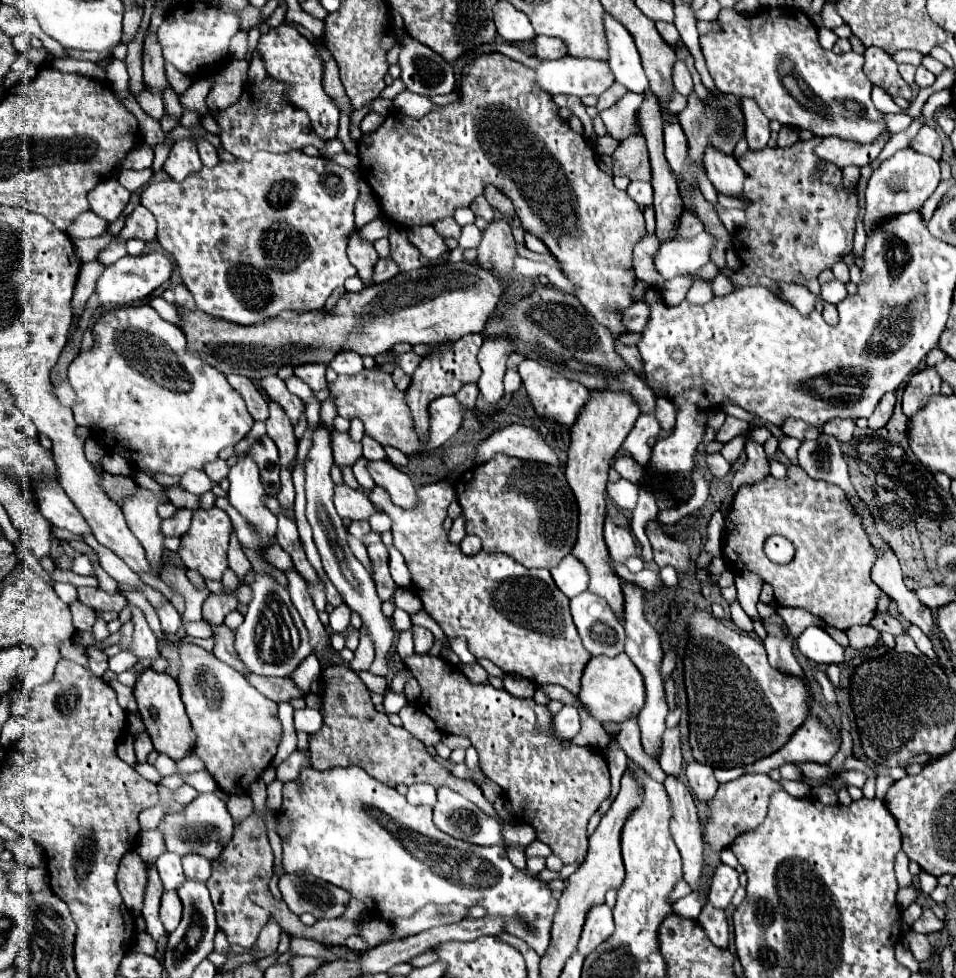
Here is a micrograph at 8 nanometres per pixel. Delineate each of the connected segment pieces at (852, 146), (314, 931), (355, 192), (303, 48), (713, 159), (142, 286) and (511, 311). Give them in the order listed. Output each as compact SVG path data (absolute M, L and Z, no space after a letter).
M885 131L881 133L879 139L875 139L873 143L857 143L857 141L849 141L849 139L839 139L839 137L827 137L823 139L817 147L815 153L829 163L835 163L837 167L847 167L847 165L857 165L863 167L871 161L877 159L877 155L881 153L881 149L885 147L885 143L891 139L891 133Z
M251 813L247 819L235 823L235 837L227 849L213 861L213 873L207 881L213 907L217 911L217 925L227 935L229 945L251 947L257 941L259 931L275 919L275 923L293 937L315 939L327 947L341 947L349 935L361 931L361 923L349 919L321 919L313 927L299 921L295 913L287 909L283 901L277 901L269 893L269 881L273 877L273 851L267 841L267 823L261 815Z
M263 151L263 153L257 153L253 157L253 161L235 161L235 163L221 161L213 169L203 167L199 173L187 177L181 183L169 181L169 179L149 183L141 193L141 205L147 207L155 215L157 241L161 243L161 247L167 253L171 253L175 257L183 283L195 297L197 309L201 309L213 317L239 323L239 325L255 325L255 323L263 323L267 319L275 317L279 311L285 311L285 309L291 309L297 313L323 309L323 305L325 305L327 297L333 293L333 289L341 287L347 277L355 275L355 267L347 259L345 251L347 251L347 241L349 241L351 233L357 229L355 221L353 221L353 205L355 205L357 197L359 197L359 189L357 189L357 173L355 171L349 171L337 163L331 163L325 157L309 157L303 151L287 151L287 153L277 153L277 155Z
M283 23L271 29L269 33L261 35L257 49L263 55L267 73L287 85L287 99L309 113L311 125L321 139L331 141L339 129L339 109L335 107L335 103L331 103L331 99L323 91L323 83L321 83L323 65L319 61L319 55L315 53L315 47L295 27Z
M707 147L703 155L703 165L709 181L715 185L719 193L727 197L735 197L743 189L745 173L733 155Z
M151 251L145 255L137 255L137 257L123 257L117 263L105 267L103 275L97 281L95 293L101 299L101 305L105 307L125 307L125 305L133 305L137 301L143 301L149 297L149 293L153 293L157 287L161 287L165 281L169 281L173 273L173 263L165 253L159 251Z
M539 287L529 297L523 297L513 307L509 307L505 315L491 319L485 333L513 335L517 353L523 353L527 359L539 361L541 365L567 375L567 379L583 383L587 389L631 393L641 413L651 413L655 409L657 397L645 385L645 381L625 365L619 353L615 353L611 331L605 329L605 325L599 325L575 295L567 295L551 287Z

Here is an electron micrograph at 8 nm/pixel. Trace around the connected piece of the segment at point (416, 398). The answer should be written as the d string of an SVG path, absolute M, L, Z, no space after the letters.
M471 333L471 335L461 337L459 341L449 341L449 349L431 349L421 359L419 367L413 373L411 387L405 393L407 405L413 413L417 433L421 437L427 437L427 431L429 431L429 413L427 413L429 403L441 395L455 395L465 383L471 383L473 379L481 377L481 369L477 363L477 351L479 351L481 343L483 343L483 335Z

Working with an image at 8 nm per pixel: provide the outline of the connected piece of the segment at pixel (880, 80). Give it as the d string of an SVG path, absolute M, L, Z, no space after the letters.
M869 47L865 49L863 57L865 57L863 65L865 75L873 85L881 87L891 97L903 97L907 101L911 99L911 87L899 77L897 63L887 53L883 53L883 49Z

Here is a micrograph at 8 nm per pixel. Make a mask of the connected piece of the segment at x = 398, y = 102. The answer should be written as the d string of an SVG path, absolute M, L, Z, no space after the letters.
M409 89L401 91L401 93L393 99L393 105L395 105L399 111L407 113L409 117L423 117L423 115L429 113L429 109L433 107L431 99L427 99L427 97L423 97L423 95L417 95L417 93L409 91Z

